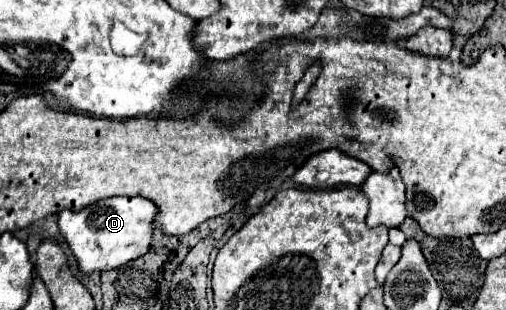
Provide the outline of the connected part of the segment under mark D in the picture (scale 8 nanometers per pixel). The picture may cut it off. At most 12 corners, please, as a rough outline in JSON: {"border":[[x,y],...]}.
{"border":[[102,199],[60,211],[82,273],[110,271],[150,247],[152,201]]}

